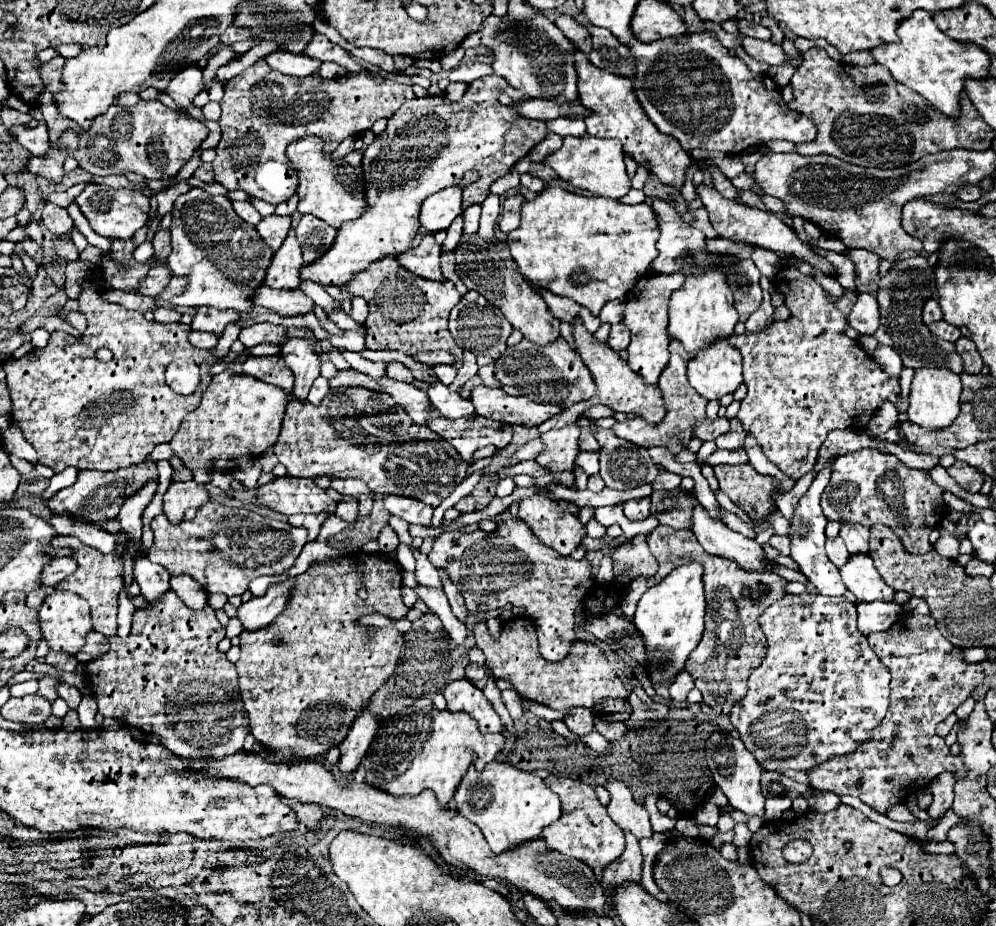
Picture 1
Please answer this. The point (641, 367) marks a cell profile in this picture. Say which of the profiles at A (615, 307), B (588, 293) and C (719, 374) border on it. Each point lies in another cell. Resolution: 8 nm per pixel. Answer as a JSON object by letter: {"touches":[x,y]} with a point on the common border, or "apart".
{"A":{"touches":[623,310]},"B":{"touches":[634,285]},"C":"apart"}

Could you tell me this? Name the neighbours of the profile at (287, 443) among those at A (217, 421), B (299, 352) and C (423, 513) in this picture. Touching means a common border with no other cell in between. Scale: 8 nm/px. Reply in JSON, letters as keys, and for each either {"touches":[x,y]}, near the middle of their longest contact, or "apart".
{"A":{"touches":[281,423]},"B":{"touches":[298,398]},"C":{"touches":[411,498]}}

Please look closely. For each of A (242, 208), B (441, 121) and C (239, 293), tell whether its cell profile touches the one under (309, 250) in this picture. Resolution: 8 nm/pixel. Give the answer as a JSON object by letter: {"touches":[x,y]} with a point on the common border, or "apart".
{"A":"apart","B":{"touches":[325,253]},"C":"apart"}

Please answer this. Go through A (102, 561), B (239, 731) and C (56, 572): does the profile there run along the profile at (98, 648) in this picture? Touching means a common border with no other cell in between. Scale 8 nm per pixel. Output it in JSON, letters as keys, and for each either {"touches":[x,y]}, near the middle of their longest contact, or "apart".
{"A":{"touches":[101,632]},"B":{"touches":[102,654]},"C":"apart"}

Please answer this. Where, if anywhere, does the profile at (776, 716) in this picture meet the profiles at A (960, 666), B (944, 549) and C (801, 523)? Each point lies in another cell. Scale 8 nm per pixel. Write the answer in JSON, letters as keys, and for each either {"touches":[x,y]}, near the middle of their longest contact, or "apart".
{"A":{"touches":[881,719]},"B":"apart","C":{"touches":[830,596]}}

